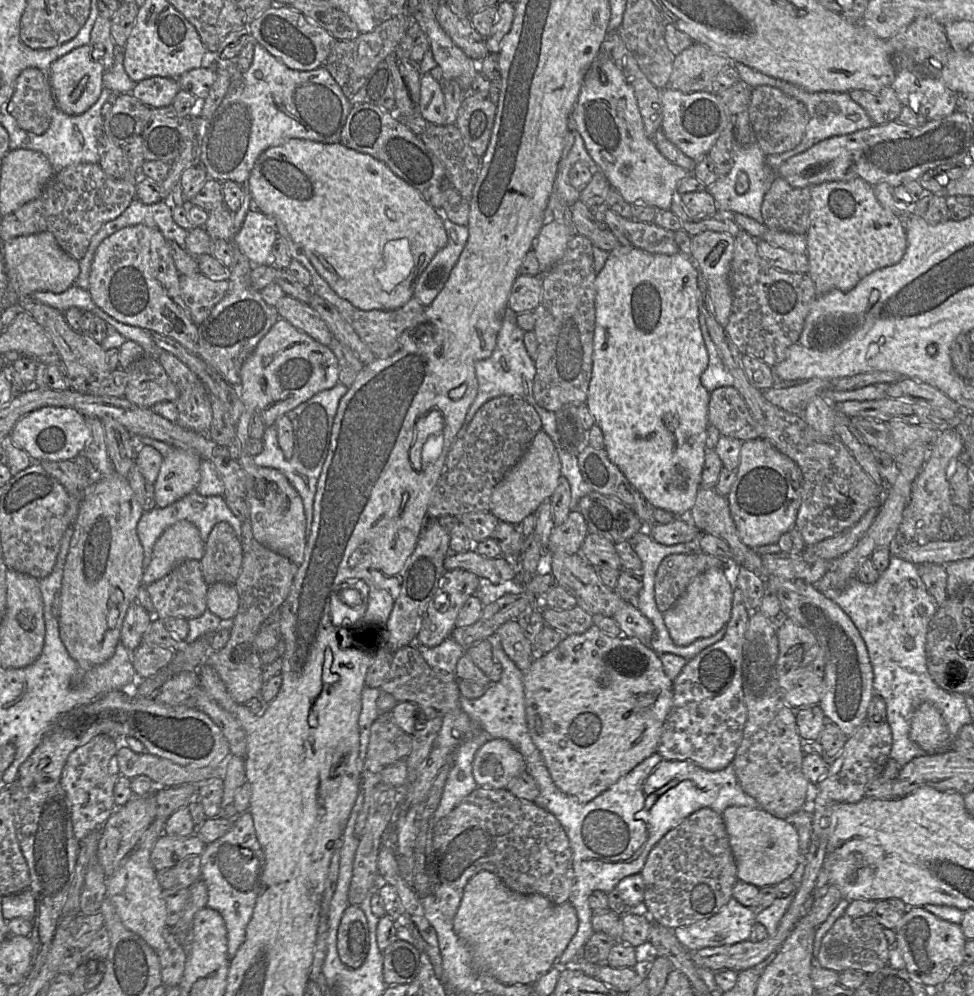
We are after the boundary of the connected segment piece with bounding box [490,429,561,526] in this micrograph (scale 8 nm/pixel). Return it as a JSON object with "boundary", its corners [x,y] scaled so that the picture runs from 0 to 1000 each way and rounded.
{"boundary":[[[554,432],[533,464],[509,487],[503,503],[503,514],[513,523],[533,528],[556,504],[565,501],[576,479],[576,464],[564,437]]]}

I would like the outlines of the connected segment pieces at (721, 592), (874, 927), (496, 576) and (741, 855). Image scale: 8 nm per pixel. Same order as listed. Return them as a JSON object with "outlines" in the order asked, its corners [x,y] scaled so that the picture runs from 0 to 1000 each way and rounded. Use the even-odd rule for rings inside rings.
{"outlines":[[[[729,570],[716,577],[693,605],[682,614],[682,626],[691,645],[705,649],[719,641],[735,637],[745,629],[752,612],[754,575],[747,570]]],[[[867,917],[845,941],[839,967],[859,977],[874,973],[893,978],[912,969],[913,955],[914,950],[908,938],[908,931],[895,920],[874,921]]],[[[488,552],[475,555],[461,555],[456,562],[459,573],[474,571],[487,575],[494,580],[500,580],[506,585],[527,583],[531,580],[531,571],[520,561],[508,561],[493,557]]],[[[751,809],[741,816],[749,850],[757,870],[757,882],[782,892],[797,890],[811,882],[822,862],[820,839],[813,826],[781,811]]]]}

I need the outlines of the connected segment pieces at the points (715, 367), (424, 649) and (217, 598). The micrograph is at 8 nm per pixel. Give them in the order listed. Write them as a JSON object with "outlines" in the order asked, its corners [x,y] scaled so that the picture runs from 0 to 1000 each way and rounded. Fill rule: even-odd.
{"outlines":[[[[719,313],[718,315],[719,329],[723,339],[723,343],[728,356],[728,364],[724,372],[720,377],[721,387],[731,394],[733,391],[742,388],[753,388],[754,379],[747,371],[740,353],[731,341],[728,334],[724,317]]],[[[463,640],[447,650],[428,647],[428,652],[444,671],[457,676],[468,675],[470,663],[479,654]]],[[[220,585],[213,593],[213,611],[229,626],[240,622],[245,610],[245,597],[240,586]]]]}

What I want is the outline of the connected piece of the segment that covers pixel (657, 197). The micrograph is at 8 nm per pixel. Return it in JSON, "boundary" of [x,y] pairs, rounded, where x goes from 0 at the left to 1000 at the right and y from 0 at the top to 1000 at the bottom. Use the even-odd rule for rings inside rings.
{"boundary":[[[615,58],[609,62],[603,73],[601,74],[599,84],[591,101],[591,104],[586,112],[585,117],[591,124],[592,133],[598,137],[601,148],[606,155],[606,157],[610,160],[613,164],[615,170],[619,173],[619,175],[623,178],[624,182],[626,183],[627,187],[630,188],[634,193],[640,197],[640,199],[647,205],[657,204],[663,205],[667,207],[671,207],[677,211],[688,211],[690,202],[692,198],[695,196],[695,189],[697,184],[705,179],[707,176],[711,176],[707,174],[702,169],[688,163],[685,161],[679,153],[676,151],[672,142],[670,139],[667,139],[663,136],[660,119],[658,113],[656,111],[656,107],[654,104],[654,99],[652,96],[652,92],[650,87],[644,82],[642,75],[640,74],[639,70],[633,66],[633,64],[627,58]]]}

